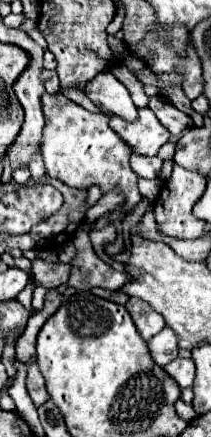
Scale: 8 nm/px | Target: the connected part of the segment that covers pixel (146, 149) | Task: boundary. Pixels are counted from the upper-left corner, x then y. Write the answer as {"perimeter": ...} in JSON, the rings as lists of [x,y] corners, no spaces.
{"perimeter":[[[148,107],[138,109],[138,119],[132,123],[112,115],[110,127],[120,135],[124,143],[132,147],[134,153],[148,155],[148,157],[154,157],[158,149],[170,139],[170,133],[166,131],[166,127],[156,119],[156,115]]]}

